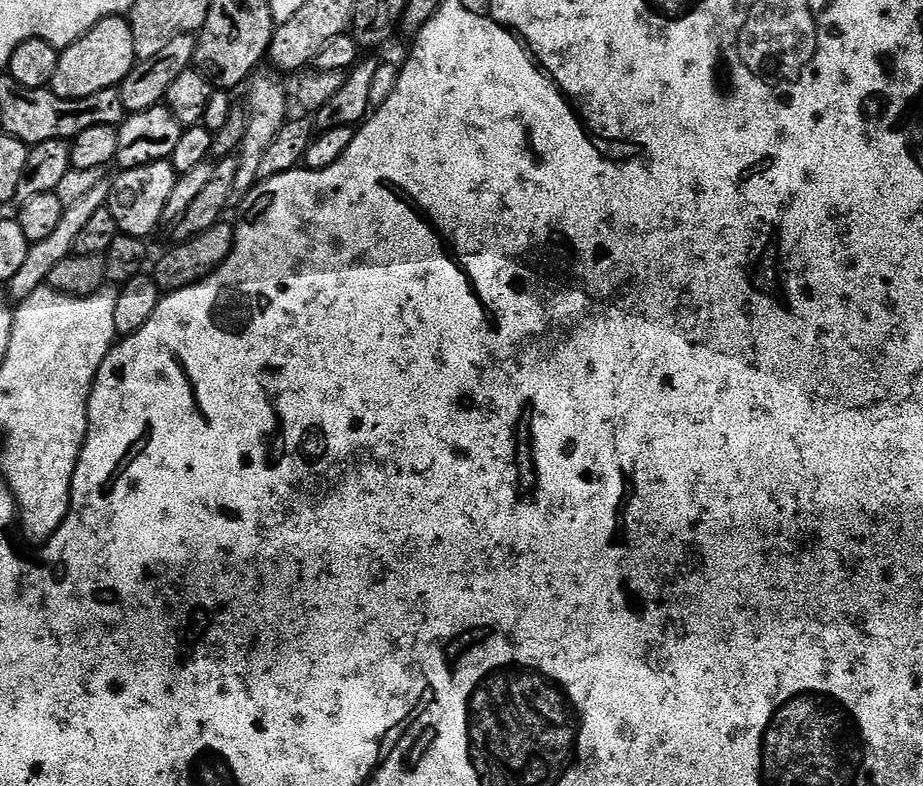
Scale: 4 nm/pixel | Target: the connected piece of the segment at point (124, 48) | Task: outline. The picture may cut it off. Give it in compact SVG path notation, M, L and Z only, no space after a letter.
M111 16L98 22L85 36L60 52L58 70L54 70L50 87L58 98L90 98L90 94L98 94L98 90L119 86L137 63L131 23L124 16Z

